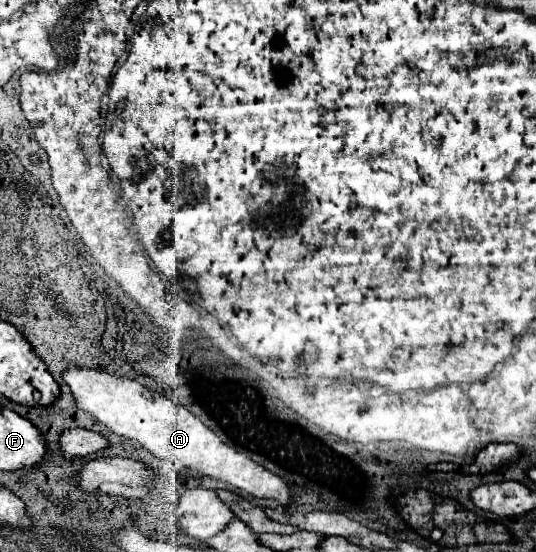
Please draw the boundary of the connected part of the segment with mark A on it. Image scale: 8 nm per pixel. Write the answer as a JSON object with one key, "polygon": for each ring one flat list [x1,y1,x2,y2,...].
{"polygon":[[71,367,63,373,63,381,71,387,79,409,89,411,93,417,97,417,97,421,101,421,119,437,141,443,155,457,169,459,171,463,181,463,183,467,199,471,201,475,231,483,253,497,275,499,281,505,289,505,291,489,281,477,273,475,259,463,221,443,221,439,217,439,217,435,209,431,209,427,201,423,201,419,197,419,189,409,173,403,165,395,159,395,139,385,137,381,109,375,101,369]]}

